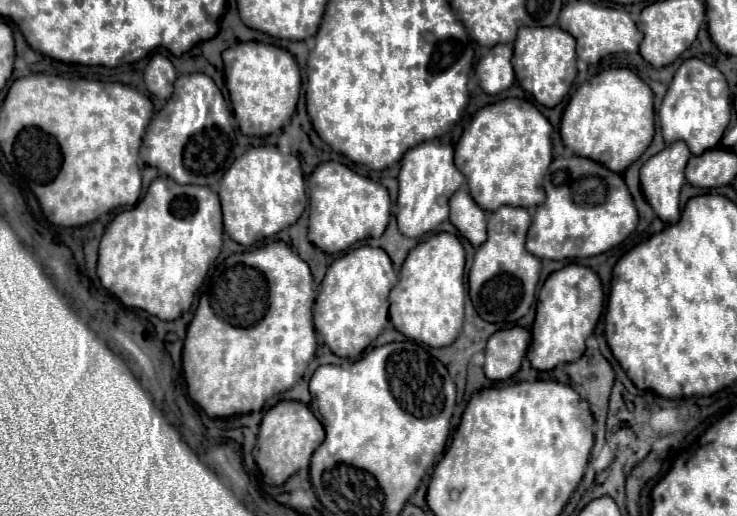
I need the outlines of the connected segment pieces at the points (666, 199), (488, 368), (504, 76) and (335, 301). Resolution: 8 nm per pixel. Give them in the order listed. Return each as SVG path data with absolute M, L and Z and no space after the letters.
M674 142L668 144L662 152L652 156L640 170L640 180L642 180L642 192L654 212L664 220L664 222L678 222L680 218L680 206L678 206L678 196L680 188L684 184L684 168L690 158L690 150L684 142Z
M514 326L508 330L498 330L488 338L486 344L486 364L484 374L490 380L506 380L520 370L522 358L530 344L530 332L526 328Z
M498 44L494 46L478 64L476 76L480 86L486 94L498 94L506 90L514 82L514 68L512 68L512 46Z
M360 246L330 264L316 298L314 324L336 356L358 358L380 336L388 322L388 294L396 282L398 276L382 248Z

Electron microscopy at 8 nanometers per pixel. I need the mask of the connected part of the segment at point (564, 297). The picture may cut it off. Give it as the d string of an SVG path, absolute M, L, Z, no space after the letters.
M566 264L552 272L538 294L536 320L532 326L532 344L528 348L528 360L536 370L552 370L562 362L578 360L586 346L586 338L594 332L594 326L602 314L604 292L598 274L580 264Z

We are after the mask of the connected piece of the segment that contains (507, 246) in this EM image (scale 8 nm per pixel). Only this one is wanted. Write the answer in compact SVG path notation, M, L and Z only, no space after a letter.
M502 206L488 218L488 238L476 250L474 264L468 274L470 298L476 312L488 322L516 322L522 318L536 294L540 280L540 258L532 256L524 248L526 232L532 218L526 208Z

